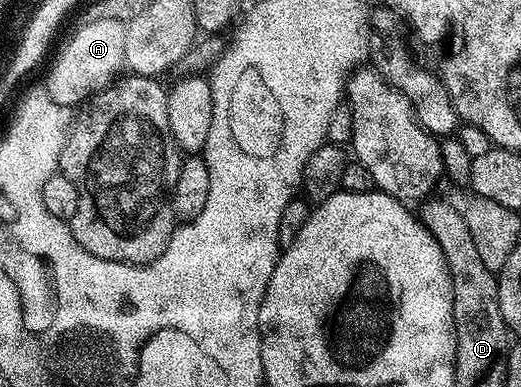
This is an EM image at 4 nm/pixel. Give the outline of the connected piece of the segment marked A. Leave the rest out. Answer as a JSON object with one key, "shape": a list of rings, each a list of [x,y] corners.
{"shape":[[[97,19],[83,21],[80,29],[67,41],[67,46],[59,53],[59,58],[51,65],[47,73],[45,91],[53,103],[68,107],[79,107],[88,99],[107,88],[120,76],[119,68],[125,65],[125,31],[124,22],[117,19]]]}

